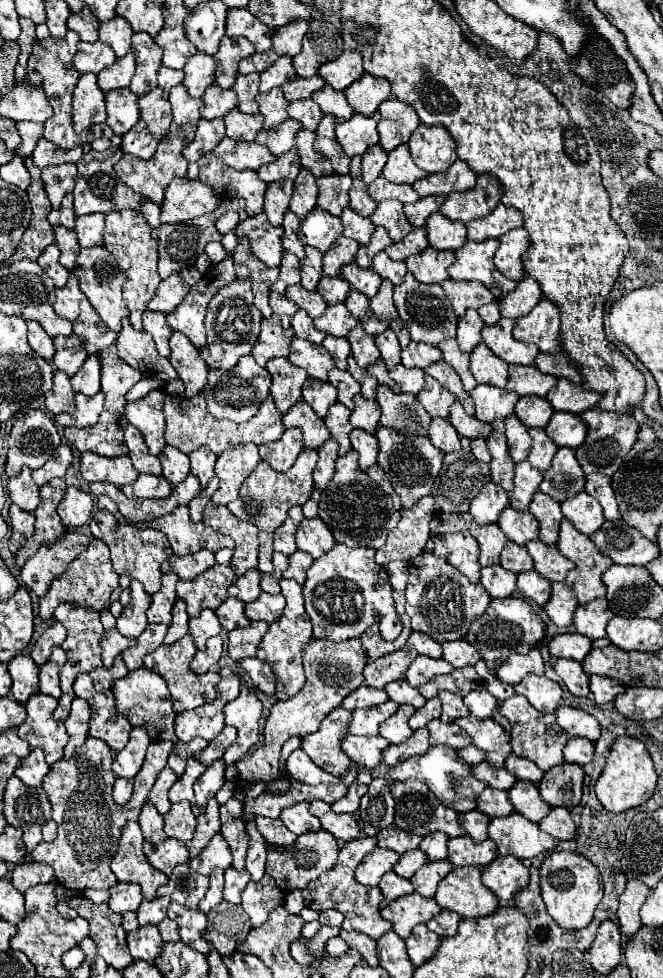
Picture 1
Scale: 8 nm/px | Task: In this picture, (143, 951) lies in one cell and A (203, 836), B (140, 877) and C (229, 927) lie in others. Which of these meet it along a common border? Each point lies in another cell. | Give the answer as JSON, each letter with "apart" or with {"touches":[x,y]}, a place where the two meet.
{"A":"apart","B":"apart","C":"apart"}

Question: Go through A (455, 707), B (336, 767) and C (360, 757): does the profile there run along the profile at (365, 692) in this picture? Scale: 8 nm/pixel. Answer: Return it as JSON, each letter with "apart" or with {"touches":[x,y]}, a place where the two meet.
{"A":"apart","B":{"touches":[345,709]},"C":"apart"}

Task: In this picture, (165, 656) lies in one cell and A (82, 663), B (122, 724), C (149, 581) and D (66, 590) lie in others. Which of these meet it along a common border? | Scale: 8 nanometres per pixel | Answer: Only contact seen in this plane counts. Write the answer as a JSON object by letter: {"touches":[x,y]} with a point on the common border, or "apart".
{"A":"apart","B":"apart","C":"apart","D":"apart"}

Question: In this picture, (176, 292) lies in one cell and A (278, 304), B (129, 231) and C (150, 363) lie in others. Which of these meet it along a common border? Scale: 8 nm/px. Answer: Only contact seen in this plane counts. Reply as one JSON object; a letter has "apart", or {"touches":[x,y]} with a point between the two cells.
{"A":"apart","B":{"touches":[153,295]},"C":"apart"}

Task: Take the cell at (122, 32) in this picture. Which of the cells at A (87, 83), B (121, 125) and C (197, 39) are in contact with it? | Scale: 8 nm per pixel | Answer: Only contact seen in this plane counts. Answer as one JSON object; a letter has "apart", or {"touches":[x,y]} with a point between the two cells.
{"A":"apart","B":"apart","C":"apart"}

